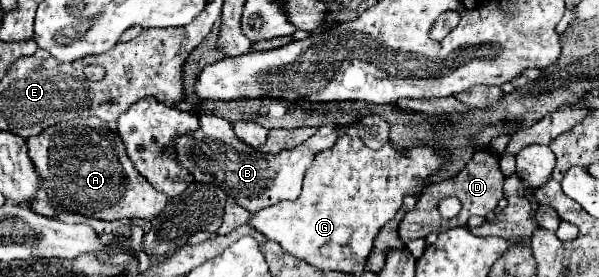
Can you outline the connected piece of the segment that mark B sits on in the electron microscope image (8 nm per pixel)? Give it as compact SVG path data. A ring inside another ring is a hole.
M203 115L201 131L177 139L177 159L181 159L183 167L189 167L199 183L221 185L227 195L239 197L237 203L253 213L279 201L295 201L301 195L305 167L313 163L313 155L317 151L323 151L323 147L331 147L341 135L345 135L343 125L325 125L319 127L317 133L305 143L289 151L281 151L279 155L263 155L253 147L243 145L229 121L213 115Z

